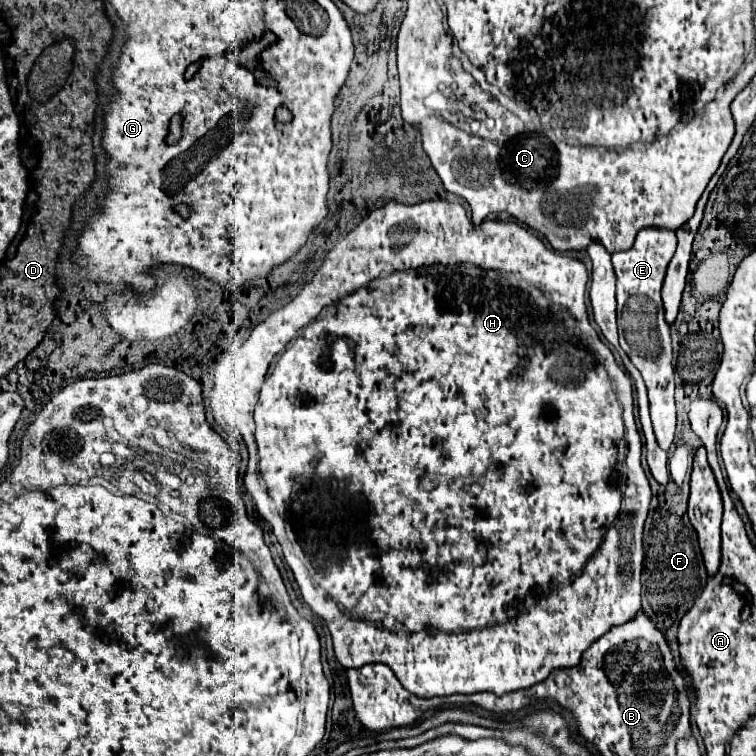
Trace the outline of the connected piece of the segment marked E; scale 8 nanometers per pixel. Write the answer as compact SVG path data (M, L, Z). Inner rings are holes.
M641 229L637 233L635 245L629 251L613 253L613 269L617 275L617 323L619 323L619 343L629 355L633 365L643 375L649 393L649 409L653 431L661 449L669 451L675 435L675 399L673 399L673 351L669 323L665 321L661 283L665 277L667 263L671 261L677 247L675 231L667 229Z

